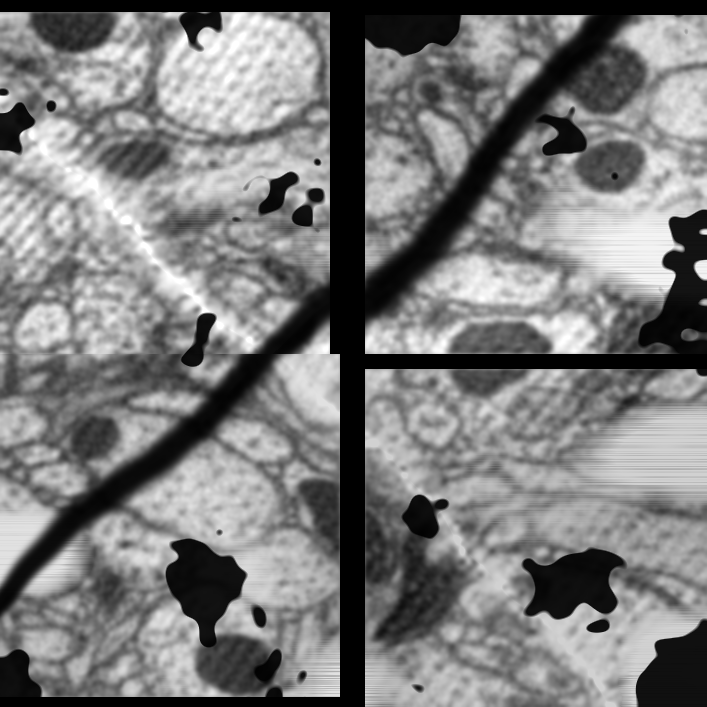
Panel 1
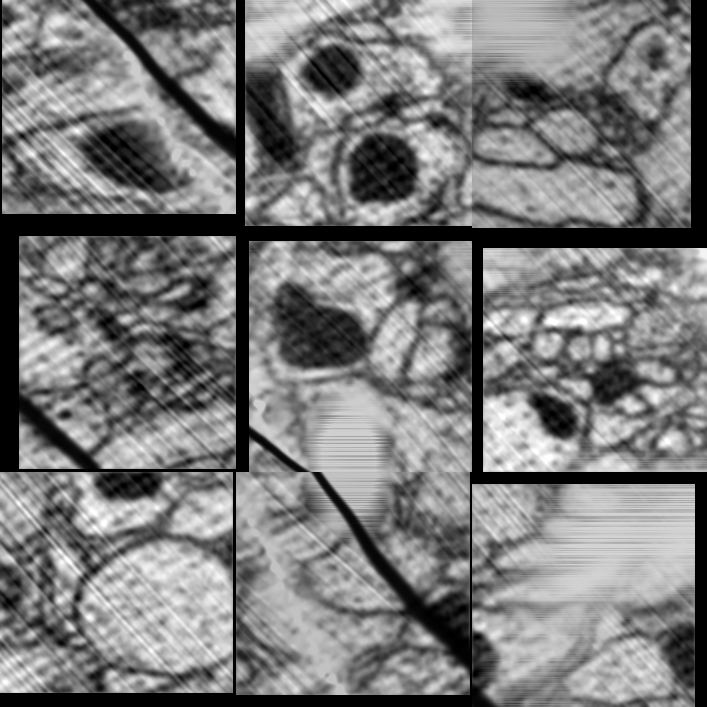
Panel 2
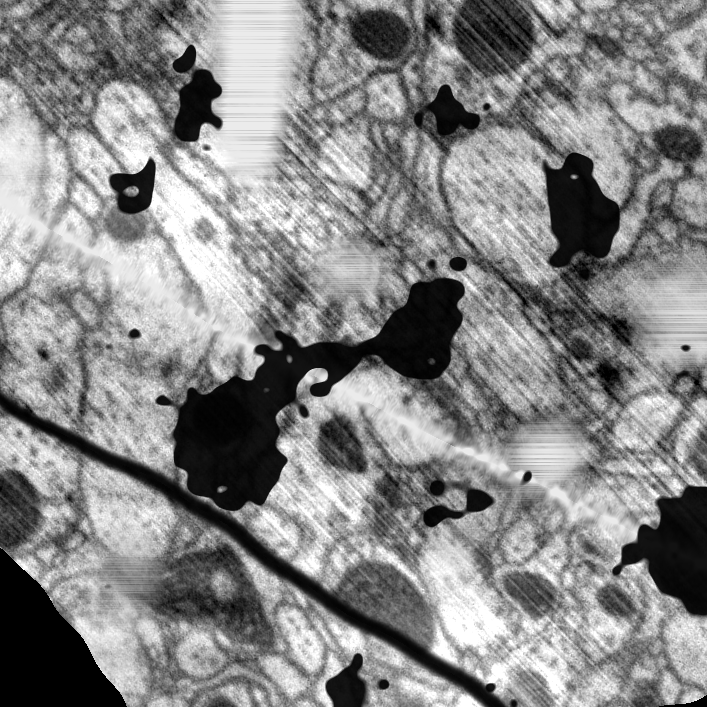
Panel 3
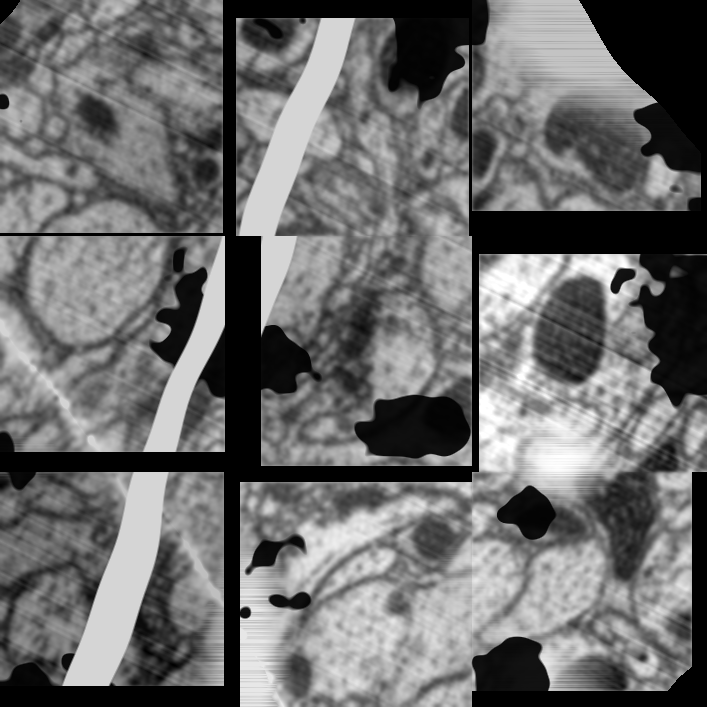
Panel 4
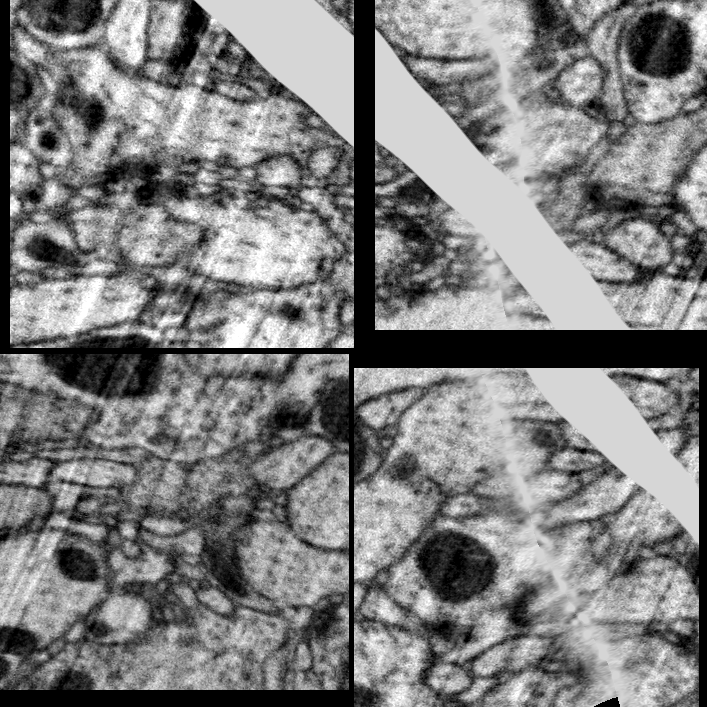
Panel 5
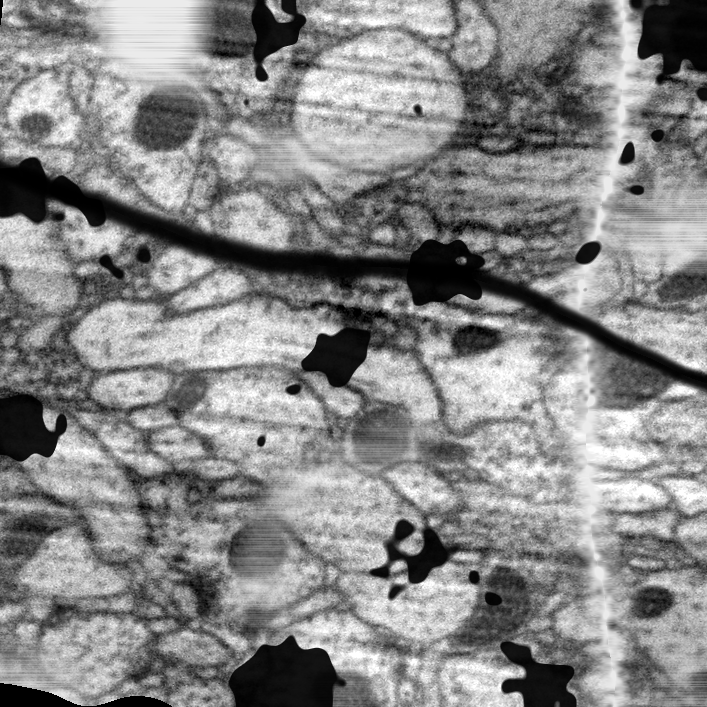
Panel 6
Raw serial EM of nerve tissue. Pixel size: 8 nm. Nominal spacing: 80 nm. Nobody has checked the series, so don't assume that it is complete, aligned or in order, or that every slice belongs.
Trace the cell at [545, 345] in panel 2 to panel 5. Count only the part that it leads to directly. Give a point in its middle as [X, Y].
[65, 493]

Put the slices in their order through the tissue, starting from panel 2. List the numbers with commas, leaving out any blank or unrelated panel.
2, 5, 6, 3, 4, 1

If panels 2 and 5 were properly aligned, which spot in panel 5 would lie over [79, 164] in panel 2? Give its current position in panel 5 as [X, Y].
[40, 369]

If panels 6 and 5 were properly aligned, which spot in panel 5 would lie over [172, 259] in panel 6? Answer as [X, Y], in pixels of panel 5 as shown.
[653, 237]

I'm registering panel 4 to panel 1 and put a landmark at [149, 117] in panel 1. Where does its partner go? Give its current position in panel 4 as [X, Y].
[69, 356]

